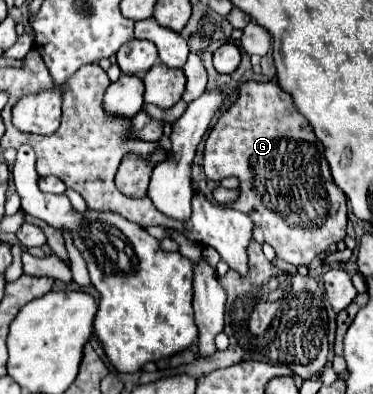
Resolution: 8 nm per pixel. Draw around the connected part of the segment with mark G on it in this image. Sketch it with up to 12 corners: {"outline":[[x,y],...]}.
{"outline":[[248,81],[204,143],[232,209],[308,265],[346,195],[290,95]]}

